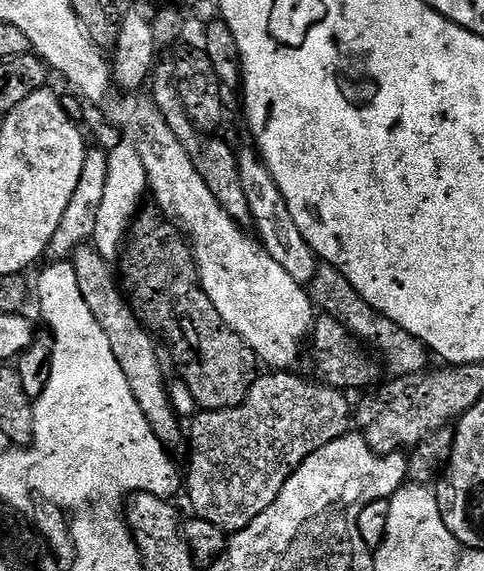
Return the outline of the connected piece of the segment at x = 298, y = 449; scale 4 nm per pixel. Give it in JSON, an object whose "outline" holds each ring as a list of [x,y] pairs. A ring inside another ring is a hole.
{"outline":[[[266,371],[254,378],[254,386],[249,395],[231,409],[212,409],[199,412],[194,426],[188,429],[188,449],[190,445],[190,474],[185,474],[184,489],[190,492],[190,505],[197,516],[216,523],[216,527],[233,535],[239,529],[248,527],[272,503],[276,495],[288,483],[288,479],[298,470],[300,463],[308,459],[320,447],[332,443],[337,437],[351,432],[352,401],[345,392],[329,383],[317,380],[305,381],[294,371]]]}

